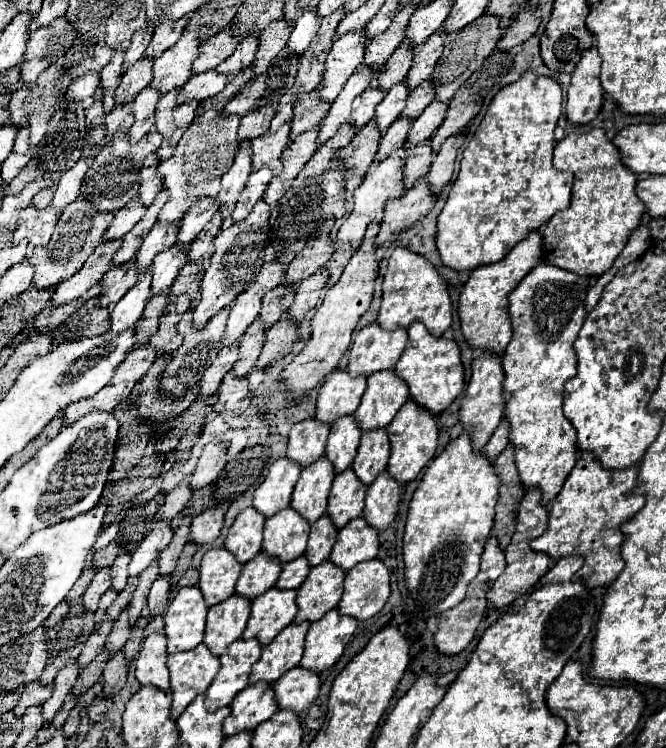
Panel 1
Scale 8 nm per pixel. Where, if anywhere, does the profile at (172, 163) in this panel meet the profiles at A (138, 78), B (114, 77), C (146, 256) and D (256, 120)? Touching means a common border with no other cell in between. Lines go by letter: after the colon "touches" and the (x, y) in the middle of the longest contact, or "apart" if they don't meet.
A: apart
B: apart
C: touches (168, 222)
D: touches (237, 132)

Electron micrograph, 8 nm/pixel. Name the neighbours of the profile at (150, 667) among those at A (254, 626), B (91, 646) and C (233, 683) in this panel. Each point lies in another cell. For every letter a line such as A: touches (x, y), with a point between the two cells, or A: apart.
A: apart
B: apart
C: apart

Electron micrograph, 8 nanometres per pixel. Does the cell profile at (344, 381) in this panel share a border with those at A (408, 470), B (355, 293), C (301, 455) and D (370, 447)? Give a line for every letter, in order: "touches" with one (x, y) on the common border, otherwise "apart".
A: apart
B: touches (330, 373)
C: touches (321, 422)
D: apart

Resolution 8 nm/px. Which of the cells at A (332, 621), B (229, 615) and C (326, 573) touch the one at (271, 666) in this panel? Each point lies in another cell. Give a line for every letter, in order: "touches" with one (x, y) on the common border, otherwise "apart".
A: touches (303, 644)
B: apart
C: touches (300, 624)

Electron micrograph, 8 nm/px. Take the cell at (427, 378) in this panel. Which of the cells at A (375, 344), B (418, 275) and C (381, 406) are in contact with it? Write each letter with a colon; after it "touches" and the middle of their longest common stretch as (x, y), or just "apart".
A: touches (403, 350)
B: touches (426, 328)
C: touches (404, 383)

